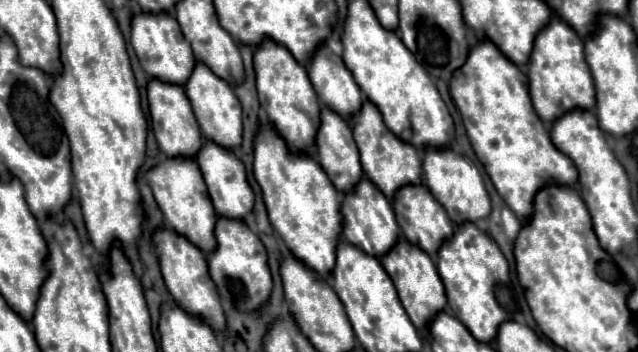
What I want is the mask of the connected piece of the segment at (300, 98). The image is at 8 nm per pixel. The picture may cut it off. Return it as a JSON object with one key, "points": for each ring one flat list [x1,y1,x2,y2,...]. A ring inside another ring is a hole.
{"points":[[264,39,256,45,254,51,254,71,256,71,256,89,260,97,260,105,266,111,274,129,286,139,292,153,312,153,314,137,320,125,320,103,312,83,308,81,306,69,292,57,292,53,276,43,274,39]]}

